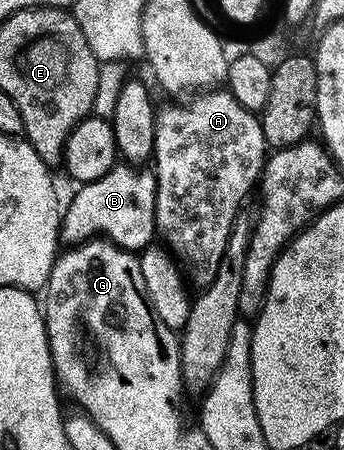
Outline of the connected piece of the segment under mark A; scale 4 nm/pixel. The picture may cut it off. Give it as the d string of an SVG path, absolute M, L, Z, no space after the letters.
M207 90L191 99L195 98L196 100L191 100L188 104L171 102L175 104L167 104L164 108L162 105L158 109L155 118L155 154L153 157L153 171L155 173L155 231L158 239L166 245L171 255L181 265L186 279L192 285L195 283L196 289L202 290L209 286L209 282L213 282L213 278L217 278L217 266L221 266L221 258L225 254L225 246L229 242L231 227L237 218L237 214L246 205L243 203L246 202L247 195L251 192L251 187L254 184L256 187L260 183L263 175L263 165L269 155L269 149L265 142L265 134L263 133L260 117L256 113L245 110L241 106L241 102L237 102L237 98L231 92L226 90Z

